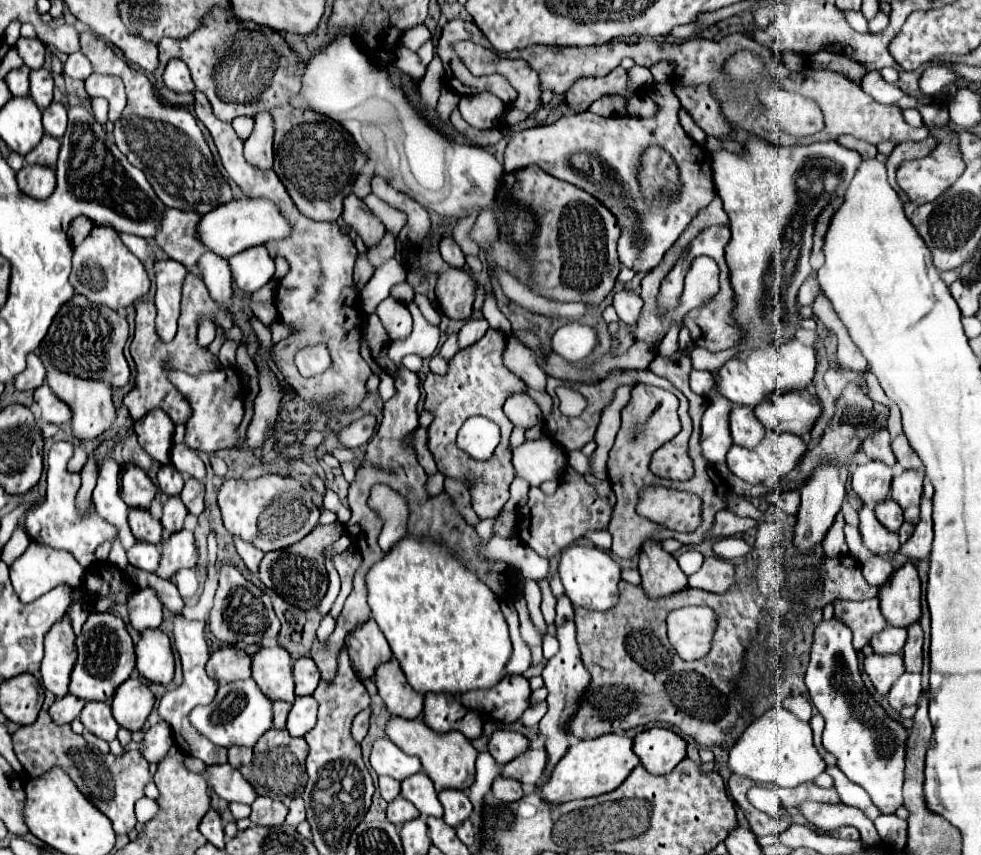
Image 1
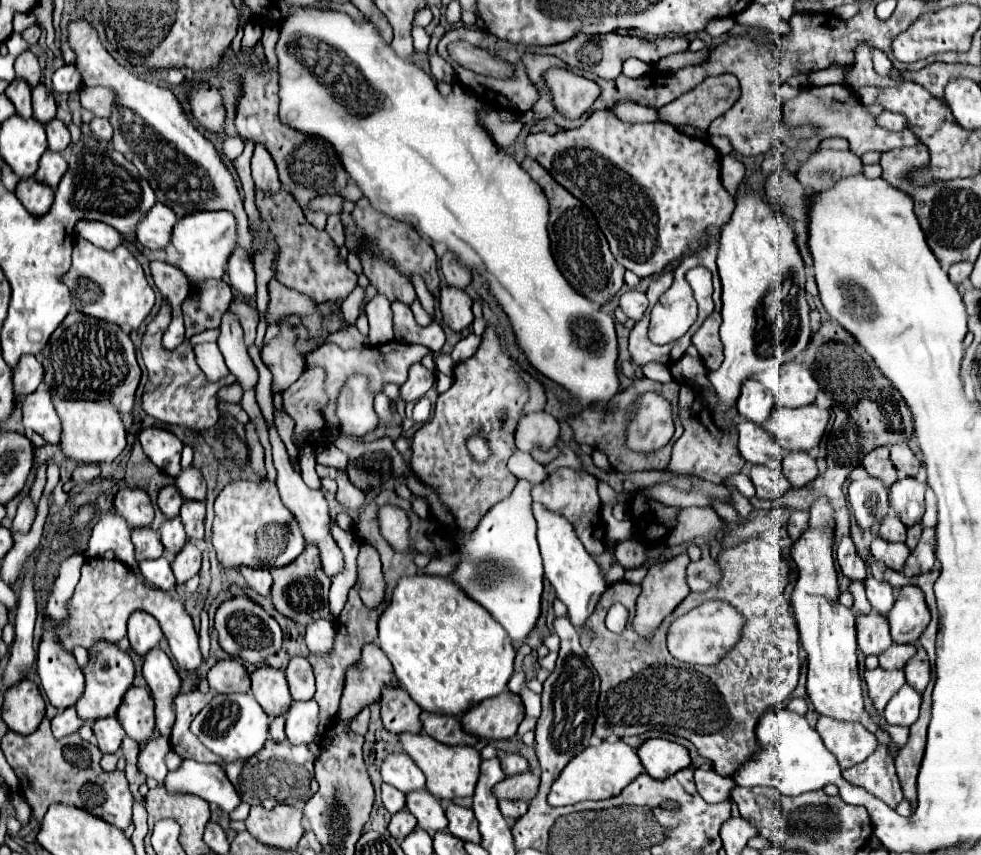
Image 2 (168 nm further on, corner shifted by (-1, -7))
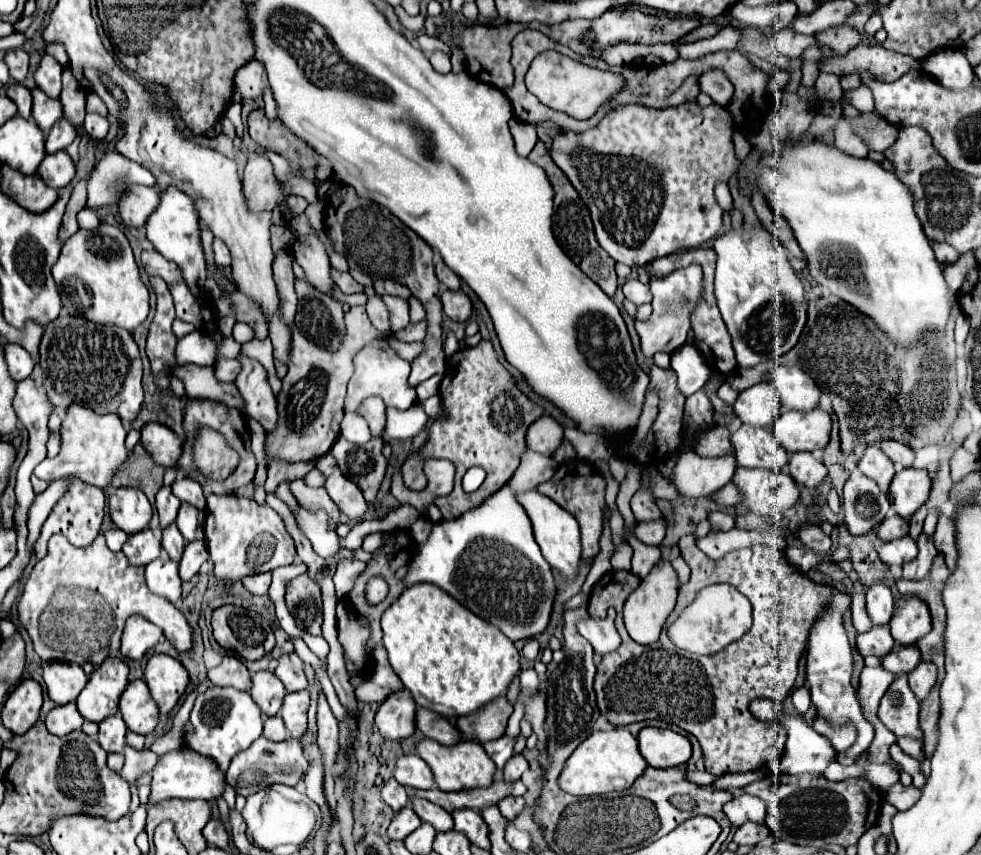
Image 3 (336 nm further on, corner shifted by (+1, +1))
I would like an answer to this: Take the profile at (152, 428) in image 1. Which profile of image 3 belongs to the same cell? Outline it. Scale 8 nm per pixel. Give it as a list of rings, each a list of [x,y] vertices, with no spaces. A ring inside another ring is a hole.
[[[149,422],[141,430],[141,444],[151,454],[155,464],[169,468],[175,466],[175,462],[181,456],[181,440],[175,436],[175,432],[159,422]]]

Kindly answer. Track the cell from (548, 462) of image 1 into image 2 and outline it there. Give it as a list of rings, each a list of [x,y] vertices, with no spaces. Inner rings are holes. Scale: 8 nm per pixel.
[[[517,480],[511,496],[495,504],[473,530],[469,542],[459,540],[457,548],[465,554],[453,574],[467,596],[491,612],[507,630],[511,640],[525,640],[539,618],[543,592],[543,562],[535,540],[535,520],[531,514],[531,488],[527,480]]]

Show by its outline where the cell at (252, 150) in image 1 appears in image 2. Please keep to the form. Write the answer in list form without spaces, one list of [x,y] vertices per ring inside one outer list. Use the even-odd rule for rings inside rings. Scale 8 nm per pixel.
[[[263,144],[255,146],[253,158],[251,158],[251,174],[253,174],[255,186],[261,188],[261,190],[277,192],[281,188],[281,182],[277,180],[277,168],[273,164],[273,158],[263,148]]]

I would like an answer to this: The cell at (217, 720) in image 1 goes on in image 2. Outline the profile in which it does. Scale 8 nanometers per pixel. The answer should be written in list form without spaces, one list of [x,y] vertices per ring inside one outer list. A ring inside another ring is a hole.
[[[215,694],[215,698],[195,716],[191,732],[225,762],[257,754],[269,736],[269,716],[253,694]]]

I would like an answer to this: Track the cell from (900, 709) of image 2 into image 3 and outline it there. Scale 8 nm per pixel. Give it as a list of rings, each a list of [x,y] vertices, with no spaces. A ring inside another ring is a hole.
[[[907,676],[893,680],[881,698],[877,716],[897,738],[911,736],[919,742],[923,740],[923,730],[919,726],[919,702],[907,684]]]

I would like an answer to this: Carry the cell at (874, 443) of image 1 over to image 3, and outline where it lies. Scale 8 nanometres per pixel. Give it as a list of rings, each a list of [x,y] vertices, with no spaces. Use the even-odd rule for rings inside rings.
[[[877,446],[867,448],[865,456],[859,460],[859,470],[861,470],[867,478],[875,480],[877,486],[879,486],[883,492],[889,490],[889,484],[891,484],[891,480],[893,480],[893,476],[895,476],[895,466],[893,466],[893,462],[891,462],[891,460],[881,452],[881,448],[877,448]]]

